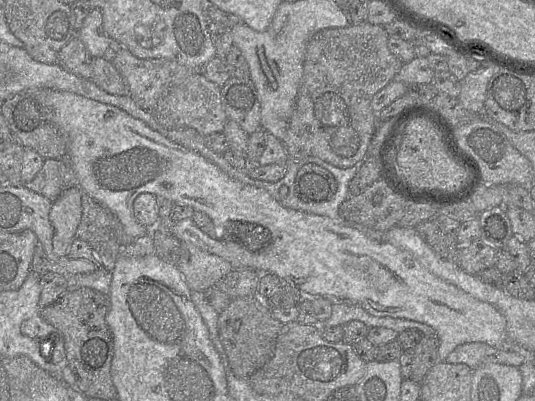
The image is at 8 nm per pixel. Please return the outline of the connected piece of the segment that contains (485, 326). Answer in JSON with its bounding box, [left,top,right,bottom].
[45,90,514,362]

